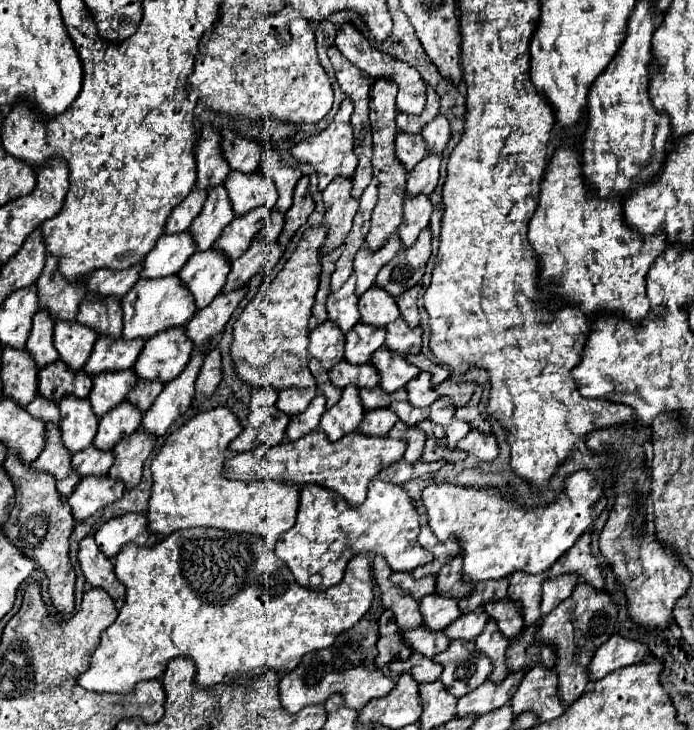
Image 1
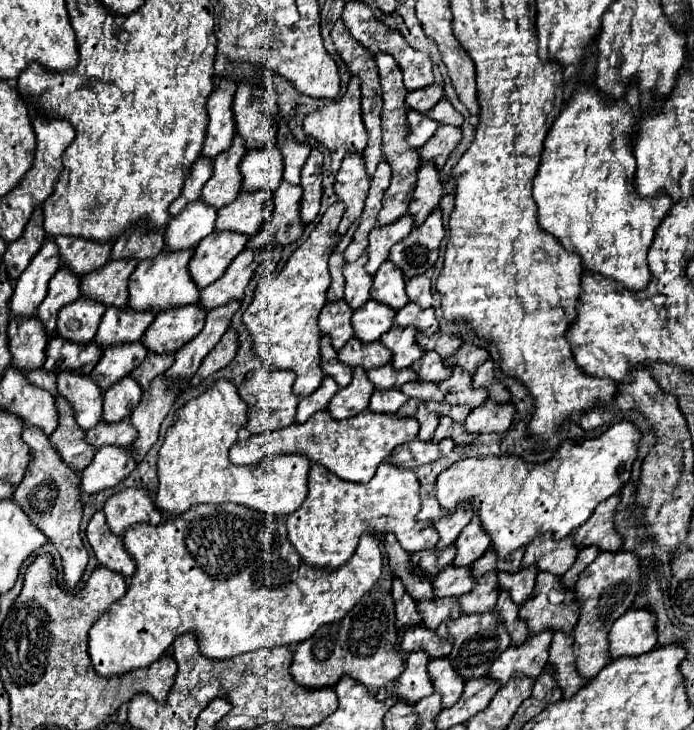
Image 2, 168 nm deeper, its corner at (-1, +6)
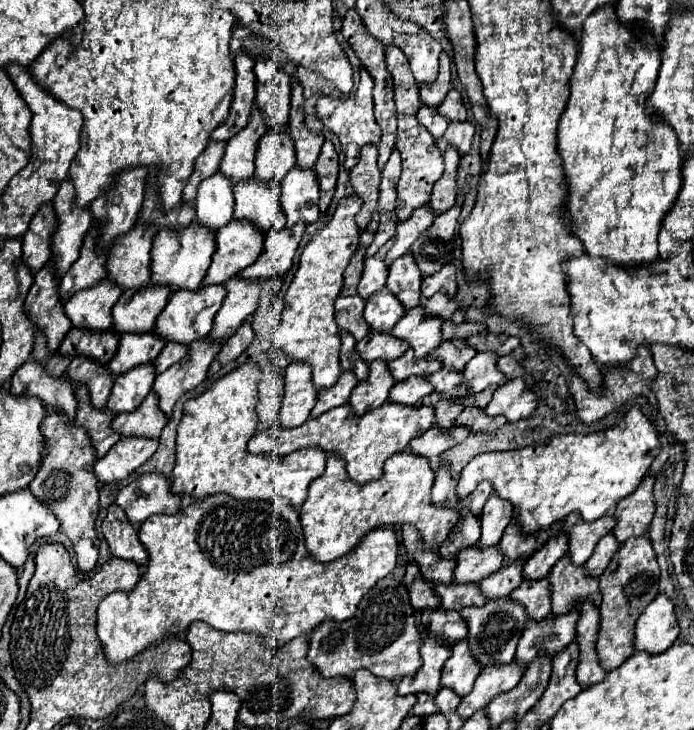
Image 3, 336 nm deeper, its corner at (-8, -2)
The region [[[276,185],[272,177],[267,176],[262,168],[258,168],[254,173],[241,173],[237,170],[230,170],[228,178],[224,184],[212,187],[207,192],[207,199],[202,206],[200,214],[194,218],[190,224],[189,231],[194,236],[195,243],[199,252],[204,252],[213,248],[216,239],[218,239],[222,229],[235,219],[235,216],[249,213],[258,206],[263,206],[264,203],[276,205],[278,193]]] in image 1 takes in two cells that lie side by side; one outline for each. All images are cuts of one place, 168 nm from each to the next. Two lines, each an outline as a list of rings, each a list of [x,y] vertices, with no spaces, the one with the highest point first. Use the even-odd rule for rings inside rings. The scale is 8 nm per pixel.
[[[262,168],[249,174],[230,170],[223,185],[228,191],[235,216],[249,213],[255,207],[263,206],[264,203],[276,205],[278,193],[275,182],[263,172]]]
[[[223,184],[207,192],[207,199],[200,214],[190,224],[189,231],[194,236],[199,252],[213,248],[222,229],[235,219],[234,208]]]

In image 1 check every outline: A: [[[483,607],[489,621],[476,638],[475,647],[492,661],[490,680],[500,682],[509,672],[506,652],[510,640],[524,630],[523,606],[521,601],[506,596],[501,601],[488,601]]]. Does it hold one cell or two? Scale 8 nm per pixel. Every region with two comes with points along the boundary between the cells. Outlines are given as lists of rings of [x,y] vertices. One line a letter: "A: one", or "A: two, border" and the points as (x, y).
A: two, border (489, 618), (491, 617), (496, 622), (499, 630), (509, 640)

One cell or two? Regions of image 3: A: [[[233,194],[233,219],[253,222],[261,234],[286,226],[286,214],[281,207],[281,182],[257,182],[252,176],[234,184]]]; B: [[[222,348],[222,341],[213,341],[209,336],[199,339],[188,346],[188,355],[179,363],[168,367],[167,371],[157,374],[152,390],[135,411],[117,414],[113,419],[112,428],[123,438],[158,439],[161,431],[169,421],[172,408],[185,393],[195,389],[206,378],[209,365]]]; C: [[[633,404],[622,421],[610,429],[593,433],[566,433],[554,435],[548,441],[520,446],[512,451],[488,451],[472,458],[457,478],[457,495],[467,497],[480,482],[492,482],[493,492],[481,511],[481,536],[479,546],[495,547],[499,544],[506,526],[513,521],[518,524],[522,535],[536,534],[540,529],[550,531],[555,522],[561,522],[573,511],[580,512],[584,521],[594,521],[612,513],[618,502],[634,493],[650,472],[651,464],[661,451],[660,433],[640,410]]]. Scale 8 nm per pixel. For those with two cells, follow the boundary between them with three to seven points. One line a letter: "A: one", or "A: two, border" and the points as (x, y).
A: one
B: two, border (151, 390), (156, 393), (158, 406), (169, 415)
C: two, border (493, 492), (501, 498), (505, 498), (511, 504), (514, 520)

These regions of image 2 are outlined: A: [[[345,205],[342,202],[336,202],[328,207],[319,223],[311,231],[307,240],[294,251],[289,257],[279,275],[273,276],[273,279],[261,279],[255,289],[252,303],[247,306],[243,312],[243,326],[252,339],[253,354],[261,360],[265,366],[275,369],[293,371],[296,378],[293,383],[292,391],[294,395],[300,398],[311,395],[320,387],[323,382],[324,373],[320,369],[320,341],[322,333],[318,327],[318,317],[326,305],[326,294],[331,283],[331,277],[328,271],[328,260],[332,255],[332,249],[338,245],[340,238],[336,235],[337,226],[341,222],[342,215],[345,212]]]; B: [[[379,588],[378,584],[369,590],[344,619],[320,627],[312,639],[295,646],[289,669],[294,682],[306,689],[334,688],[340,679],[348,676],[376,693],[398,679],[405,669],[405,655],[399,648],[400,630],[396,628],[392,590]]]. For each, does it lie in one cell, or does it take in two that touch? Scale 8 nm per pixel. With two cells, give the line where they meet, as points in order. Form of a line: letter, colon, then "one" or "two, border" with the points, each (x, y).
A: one
B: one

